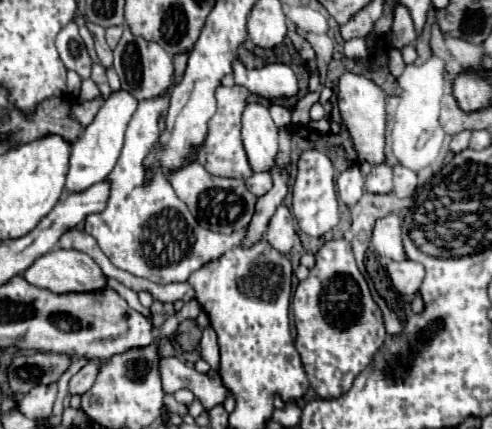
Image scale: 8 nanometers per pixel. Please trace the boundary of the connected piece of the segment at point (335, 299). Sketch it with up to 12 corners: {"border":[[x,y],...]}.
{"border":[[344,238],[294,292],[296,348],[338,398],[386,338]]}

